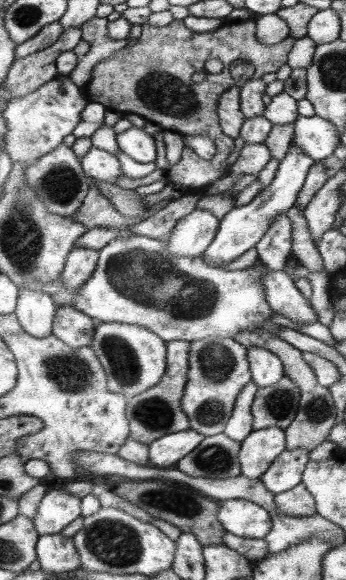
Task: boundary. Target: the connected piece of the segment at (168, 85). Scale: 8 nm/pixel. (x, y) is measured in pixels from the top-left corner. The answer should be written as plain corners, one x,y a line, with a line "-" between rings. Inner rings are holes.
248,19
244,22
227,22
221,23
218,29
212,32
198,33
184,26
182,20
173,20
165,27
154,27
145,23
142,26
141,36
132,46
124,46
122,49
117,49
110,57
103,59
94,66
92,70
92,79
88,82
86,89
86,100
101,103
104,107
121,113
136,113
146,121
150,121
159,125
162,130
172,130
181,135
206,135
212,141
214,157
209,160
202,159
196,152
188,146
185,146
182,151
181,159
175,163
167,172
168,183
172,182
176,185
187,187
188,192
196,190
204,190
207,185
210,185
215,179
228,175
229,167
224,168
224,163
229,155
232,155
234,149
234,139
228,137
222,130
219,124
217,114
217,105
221,93
224,93
233,85
241,88
244,81
236,81
230,76
230,65
232,61
244,59
254,65
255,72
252,79
260,80
266,73
274,73
287,63
286,58
294,45
295,39
288,36
280,43
274,45
264,45
256,39
256,21
-
207,59
220,59
223,63
223,70
218,74
212,74
204,69
204,62
-
194,73
206,74
202,82
194,82
192,75

